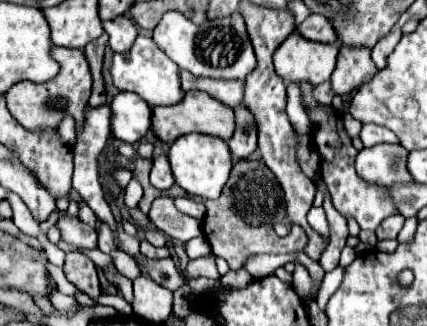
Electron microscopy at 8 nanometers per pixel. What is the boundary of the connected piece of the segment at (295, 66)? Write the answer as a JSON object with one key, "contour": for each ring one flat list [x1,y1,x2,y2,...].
{"contour":[[291,33,275,51,275,73,289,83,311,83,313,87,329,81,339,49,333,45,317,45]]}

